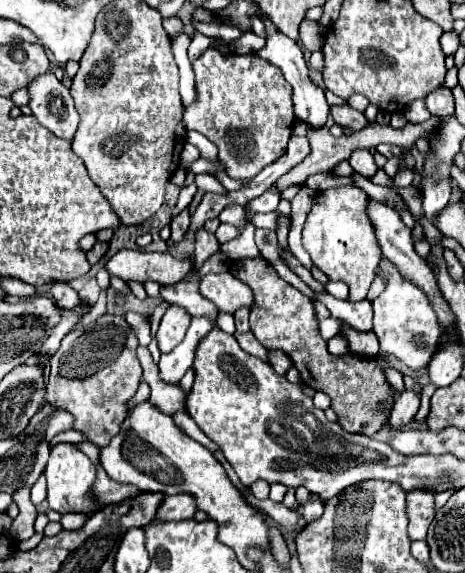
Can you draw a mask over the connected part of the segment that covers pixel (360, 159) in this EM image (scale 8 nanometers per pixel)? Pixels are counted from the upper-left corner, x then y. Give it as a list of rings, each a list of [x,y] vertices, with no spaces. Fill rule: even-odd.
[[[356,149],[356,151],[352,151],[349,163],[353,166],[355,172],[368,179],[378,171],[374,157],[372,157],[372,153],[368,149]]]

